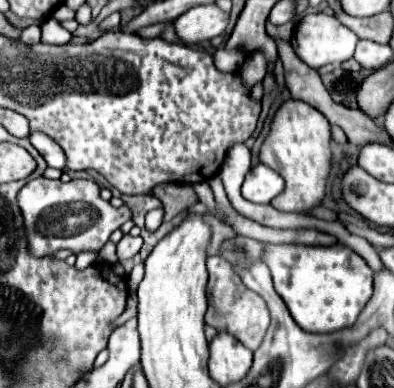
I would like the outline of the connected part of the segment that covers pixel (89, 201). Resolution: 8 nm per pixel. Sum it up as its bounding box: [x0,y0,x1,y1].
[18,177,132,257]

